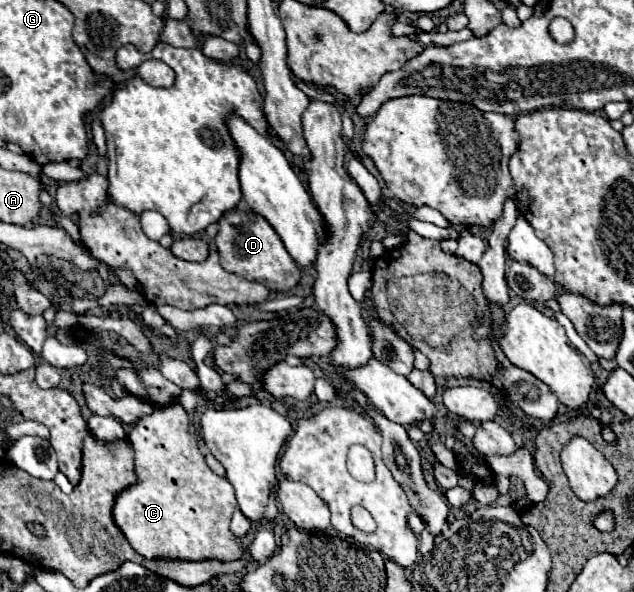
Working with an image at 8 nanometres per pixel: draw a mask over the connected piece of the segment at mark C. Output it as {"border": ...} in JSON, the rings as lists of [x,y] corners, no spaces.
{"border":[[[174,403],[166,409],[156,409],[152,415],[138,419],[138,423],[128,431],[128,441],[134,447],[136,457],[136,475],[138,483],[124,489],[114,505],[114,521],[132,543],[132,547],[148,559],[168,557],[184,561],[234,561],[244,557],[244,547],[240,539],[230,533],[230,519],[236,509],[236,497],[232,485],[218,477],[204,461],[204,455],[198,449],[196,435],[190,429],[190,417],[186,411]]]}

